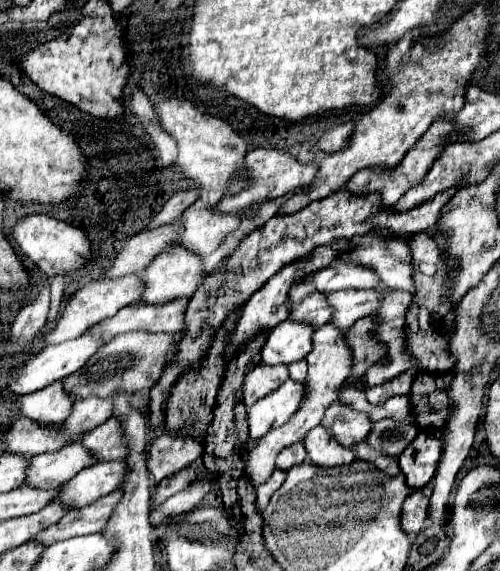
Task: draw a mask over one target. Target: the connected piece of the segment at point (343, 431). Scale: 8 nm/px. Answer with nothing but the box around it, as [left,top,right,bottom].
[323,402,373,448]

